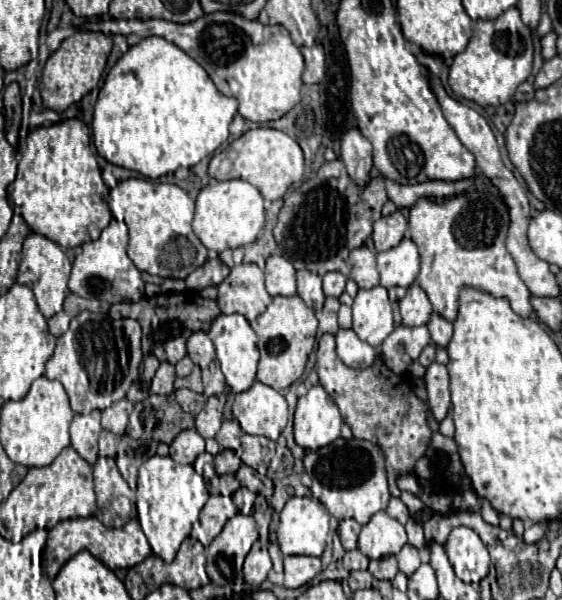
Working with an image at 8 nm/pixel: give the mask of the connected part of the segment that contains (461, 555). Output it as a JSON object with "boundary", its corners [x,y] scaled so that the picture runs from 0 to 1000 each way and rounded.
{"boundary":[[[815,878],[801,888],[794,902],[794,925],[811,962],[826,972],[854,972],[872,952],[868,915],[833,878]]]}

